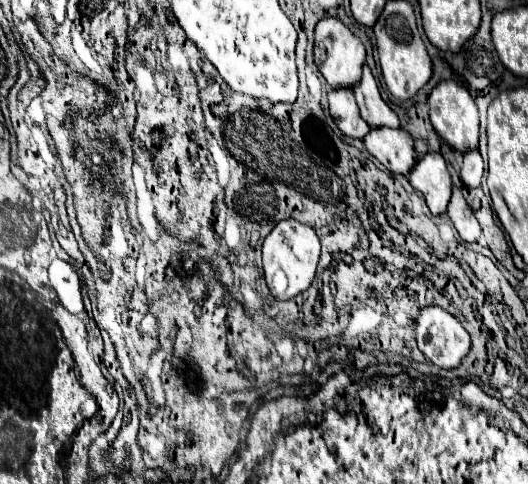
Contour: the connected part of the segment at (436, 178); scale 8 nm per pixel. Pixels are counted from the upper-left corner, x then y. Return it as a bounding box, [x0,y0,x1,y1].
[409,154,451,214]

